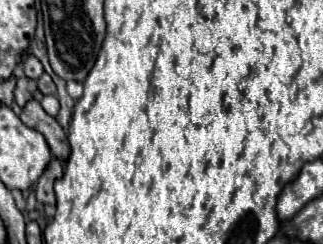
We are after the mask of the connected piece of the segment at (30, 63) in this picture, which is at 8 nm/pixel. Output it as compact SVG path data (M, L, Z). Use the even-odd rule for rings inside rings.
M27 54L27 56L23 58L23 72L25 72L27 78L39 80L39 76L43 74L43 66L41 66L41 62L39 62L35 56Z

